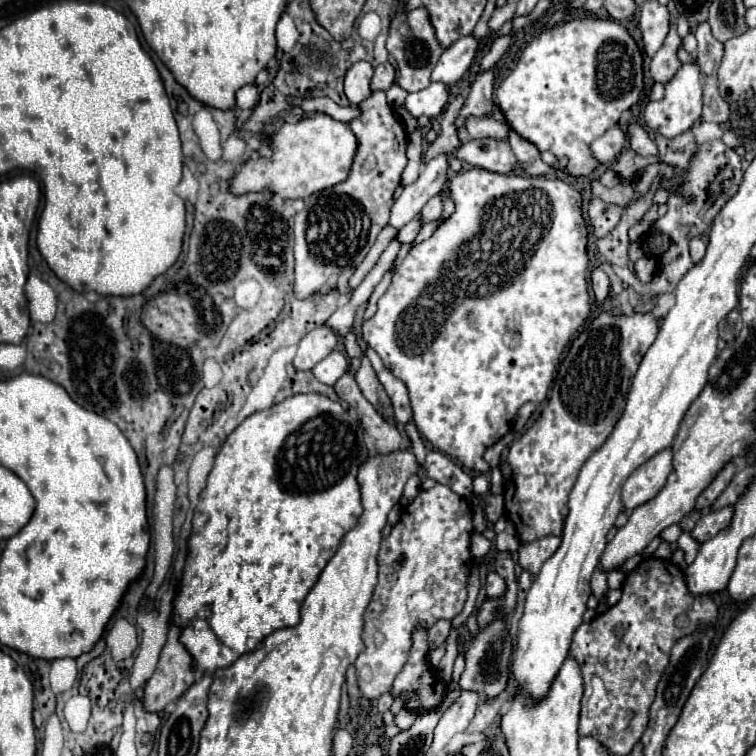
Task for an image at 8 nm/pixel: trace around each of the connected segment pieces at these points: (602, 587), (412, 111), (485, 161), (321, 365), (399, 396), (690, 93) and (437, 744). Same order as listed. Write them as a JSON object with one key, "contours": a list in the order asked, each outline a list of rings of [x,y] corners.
{"contours":[[[[598,566],[598,570],[594,570],[592,574],[592,580],[590,580],[590,586],[592,586],[592,594],[602,600],[602,596],[608,592],[608,584],[606,584],[606,572]]],[[[432,82],[428,88],[408,94],[404,102],[404,110],[414,118],[418,116],[434,118],[444,110],[446,102],[448,102],[448,88],[440,82]]],[[[496,138],[468,140],[458,148],[456,156],[464,158],[464,162],[468,162],[470,166],[484,168],[488,172],[508,174],[516,166],[516,156],[508,140],[496,140]]],[[[334,350],[330,352],[322,362],[318,362],[314,368],[312,368],[312,374],[322,382],[322,384],[334,384],[344,372],[348,370],[348,358]]],[[[368,346],[366,348],[366,356],[370,358],[374,370],[376,370],[376,376],[380,380],[380,384],[384,386],[386,394],[390,396],[392,400],[392,406],[394,406],[394,416],[400,424],[406,424],[410,418],[412,418],[412,410],[410,410],[410,400],[408,400],[408,390],[406,390],[406,384],[402,380],[398,380],[394,374],[390,374],[390,370],[384,368],[380,356]]],[[[686,62],[678,68],[674,78],[666,84],[666,94],[658,102],[650,102],[644,108],[644,120],[648,128],[660,132],[666,138],[674,138],[686,130],[692,128],[696,120],[700,120],[702,114],[702,72],[696,62]]],[[[462,692],[458,696],[458,700],[442,714],[438,726],[434,728],[434,740],[432,740],[432,746],[430,746],[430,750],[434,754],[442,752],[446,748],[446,744],[452,740],[454,734],[464,732],[468,728],[468,724],[474,718],[478,700],[480,700],[478,694],[474,694],[474,692]]]]}

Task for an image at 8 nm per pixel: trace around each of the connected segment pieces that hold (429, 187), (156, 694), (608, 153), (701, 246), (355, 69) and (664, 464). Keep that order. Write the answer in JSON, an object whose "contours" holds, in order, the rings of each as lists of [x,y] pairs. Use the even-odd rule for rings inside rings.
{"contours":[[[[440,154],[424,164],[422,174],[418,176],[416,182],[404,186],[402,196],[394,202],[390,210],[388,226],[396,230],[404,228],[424,208],[424,204],[444,188],[446,180],[448,180],[448,162],[446,154]]],[[[172,626],[158,660],[158,668],[144,686],[146,712],[162,712],[170,702],[180,698],[196,680],[192,658],[178,638],[180,628]]],[[[614,126],[610,130],[606,130],[606,134],[602,134],[600,138],[596,138],[592,144],[590,144],[590,150],[594,154],[594,158],[600,162],[600,164],[610,164],[614,162],[620,152],[628,146],[628,138],[626,134]]],[[[694,238],[690,240],[690,256],[694,262],[700,262],[706,254],[706,244],[700,240],[700,238]]],[[[354,62],[346,76],[344,76],[344,94],[350,100],[350,104],[358,104],[370,96],[370,78],[372,78],[372,64],[370,62]]],[[[666,448],[646,460],[634,474],[626,480],[622,500],[626,510],[634,510],[636,506],[652,500],[660,488],[666,484],[666,478],[672,470],[672,450]]]]}

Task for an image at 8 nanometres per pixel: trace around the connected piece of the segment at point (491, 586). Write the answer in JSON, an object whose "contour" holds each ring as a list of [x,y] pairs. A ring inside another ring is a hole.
{"contour":[[[488,572],[484,590],[486,590],[486,598],[502,598],[506,594],[506,580],[500,578],[496,572]]]}

